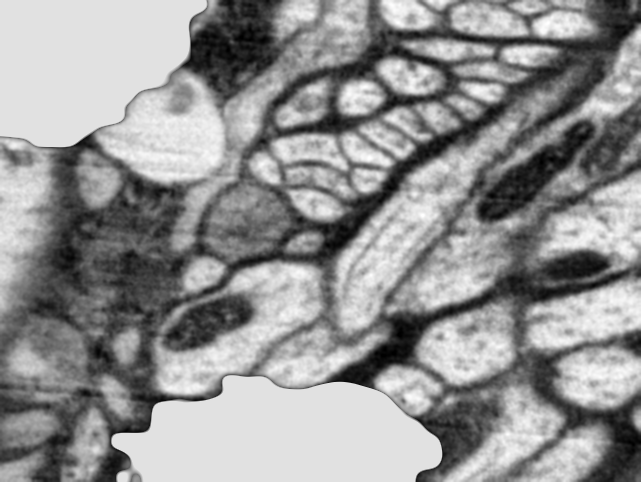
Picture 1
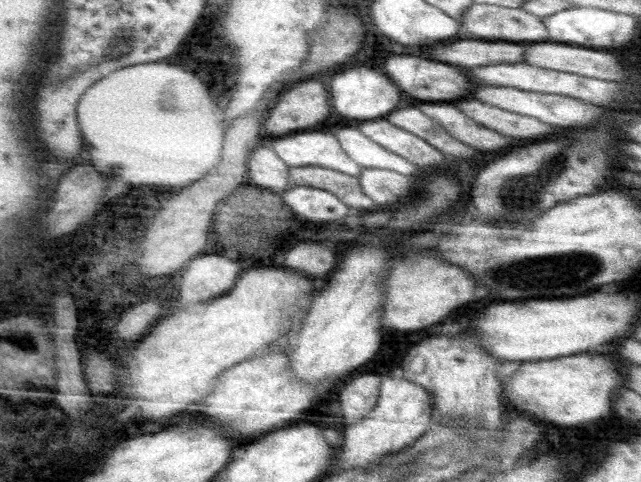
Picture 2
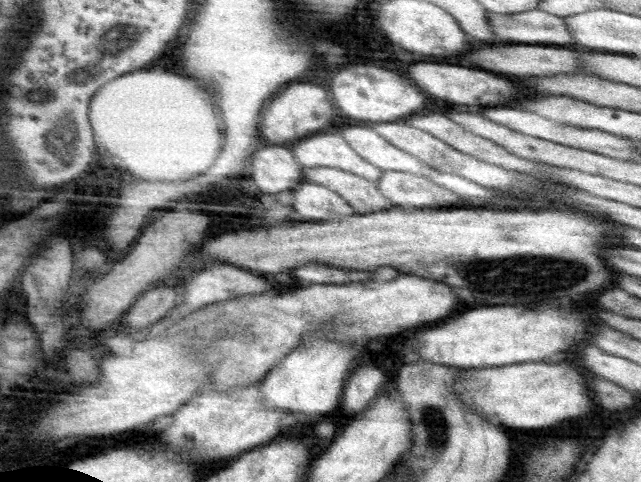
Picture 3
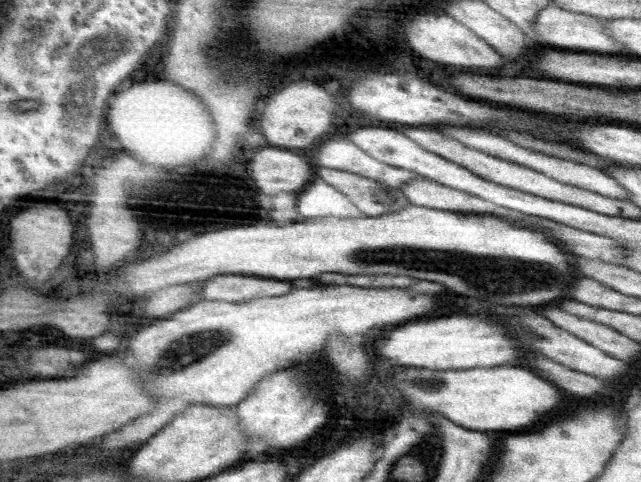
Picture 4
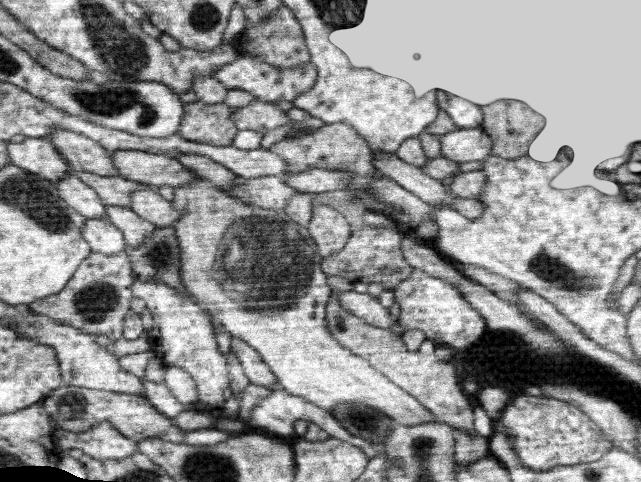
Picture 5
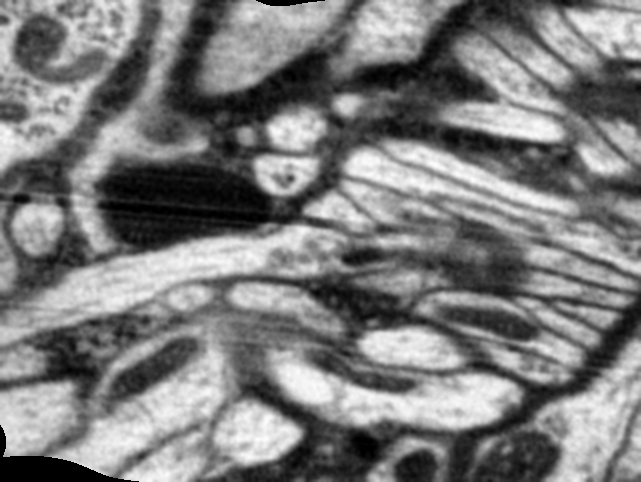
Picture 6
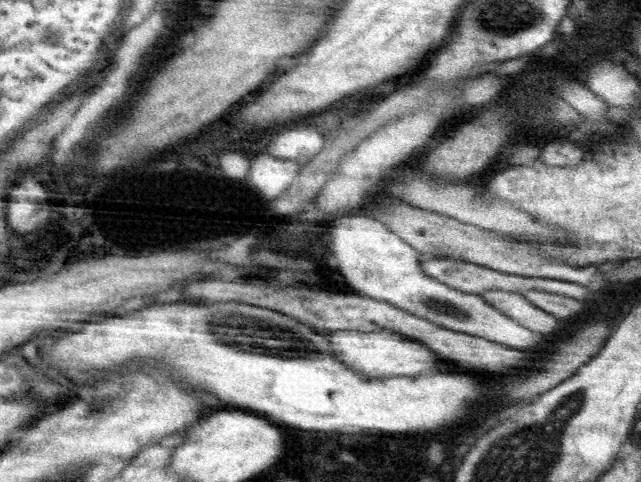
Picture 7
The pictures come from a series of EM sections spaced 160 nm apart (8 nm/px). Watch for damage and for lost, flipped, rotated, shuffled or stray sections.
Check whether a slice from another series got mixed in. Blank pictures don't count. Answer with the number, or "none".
5

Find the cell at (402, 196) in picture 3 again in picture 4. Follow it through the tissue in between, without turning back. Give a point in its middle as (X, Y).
(422, 192)

